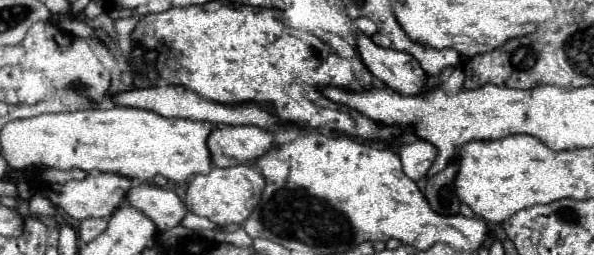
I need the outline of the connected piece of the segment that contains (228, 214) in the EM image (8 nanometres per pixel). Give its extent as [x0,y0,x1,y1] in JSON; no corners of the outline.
[185,165,265,225]

